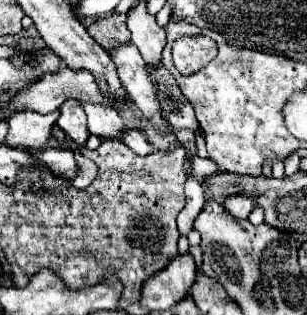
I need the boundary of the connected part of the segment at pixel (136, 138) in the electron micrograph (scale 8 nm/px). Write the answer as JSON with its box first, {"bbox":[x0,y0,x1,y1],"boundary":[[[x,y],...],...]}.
{"bbox":[121,129,154,156],"boundary":[[[126,129],[121,140],[132,151],[140,156],[154,153],[153,147],[146,141],[145,136],[138,130]]]}

